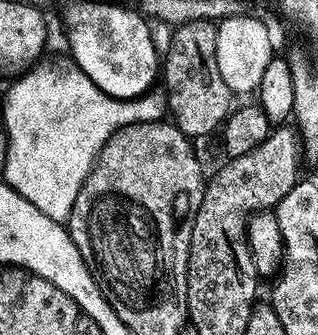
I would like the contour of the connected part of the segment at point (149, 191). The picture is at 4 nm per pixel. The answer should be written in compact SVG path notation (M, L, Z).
M160 123L131 124L129 128L122 128L114 133L108 145L100 152L96 165L80 192L128 192L128 196L144 200L144 204L148 204L148 212L152 212L152 216L160 220L160 240L164 240L164 248L160 248L160 252L189 252L195 218L206 200L204 172L196 165L195 158L190 153L184 152L185 137L181 136L175 127Z

